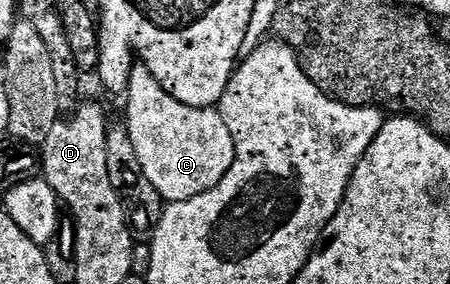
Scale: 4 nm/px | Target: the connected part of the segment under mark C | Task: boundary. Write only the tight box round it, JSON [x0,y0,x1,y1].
[126,65,236,204]

